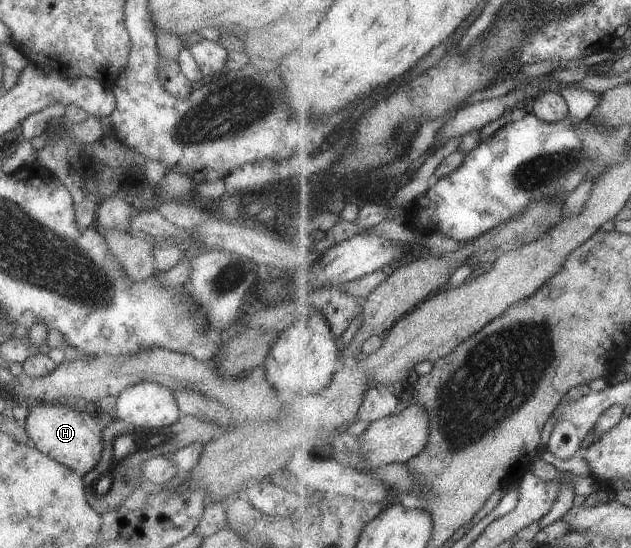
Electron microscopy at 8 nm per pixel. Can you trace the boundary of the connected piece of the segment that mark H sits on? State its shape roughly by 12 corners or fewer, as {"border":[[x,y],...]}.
{"border":[[38,403],[34,449],[82,477],[102,455],[95,412]]}

